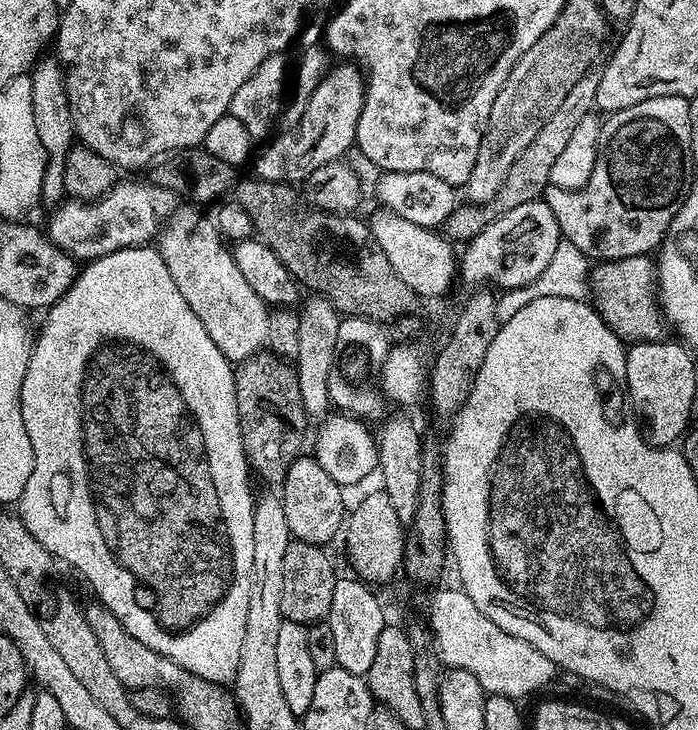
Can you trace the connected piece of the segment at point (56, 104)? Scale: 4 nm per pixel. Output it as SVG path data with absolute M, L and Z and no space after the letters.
M41 58L32 67L30 82L30 98L34 101L34 126L38 130L38 139L42 142L42 150L48 152L46 174L42 178L41 201L48 206L55 206L65 199L64 183L66 182L66 154L77 143L74 130L74 118L70 114L70 98L66 90L64 65L59 59Z

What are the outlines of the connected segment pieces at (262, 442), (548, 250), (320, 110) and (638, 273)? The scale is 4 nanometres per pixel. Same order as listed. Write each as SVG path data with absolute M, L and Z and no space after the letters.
M261 350L235 369L238 418L248 466L268 484L283 485L290 466L301 455L310 417L302 406L295 367L271 350Z
M545 200L522 202L522 206L514 206L514 210L499 213L473 240L467 241L465 248L468 249L458 260L459 279L476 284L472 286L491 286L496 290L527 289L542 270L546 270L561 239L558 218L554 218L554 210L550 210Z
M340 62L337 68L329 67L310 94L300 119L291 125L292 129L281 136L273 135L272 144L255 153L255 175L262 180L296 186L307 176L314 174L318 166L326 166L326 162L347 157L353 151L356 142L358 118L362 118L365 87L365 73L355 63Z
M651 255L631 256L597 263L590 272L590 300L618 339L645 344L665 339L670 325L660 308L656 265Z

